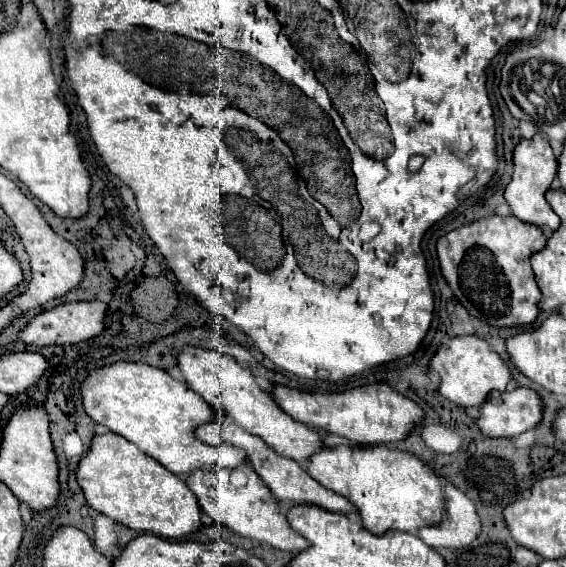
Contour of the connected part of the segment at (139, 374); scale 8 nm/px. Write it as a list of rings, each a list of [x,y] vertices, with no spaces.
[[[138,362],[104,366],[90,372],[82,382],[82,402],[86,414],[94,422],[124,436],[176,476],[186,476],[200,468],[236,468],[246,462],[246,452],[236,446],[210,446],[196,438],[196,428],[214,422],[216,412],[202,396],[184,382],[174,380],[166,370]]]

